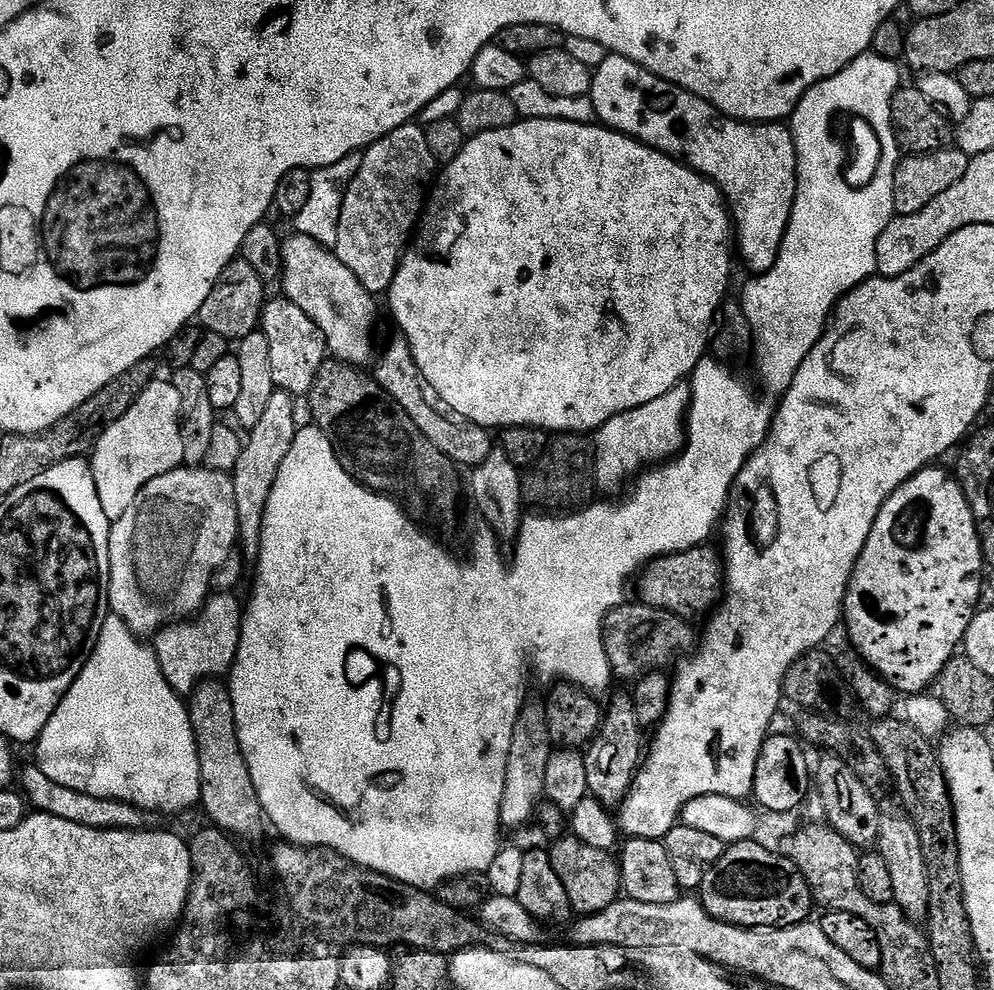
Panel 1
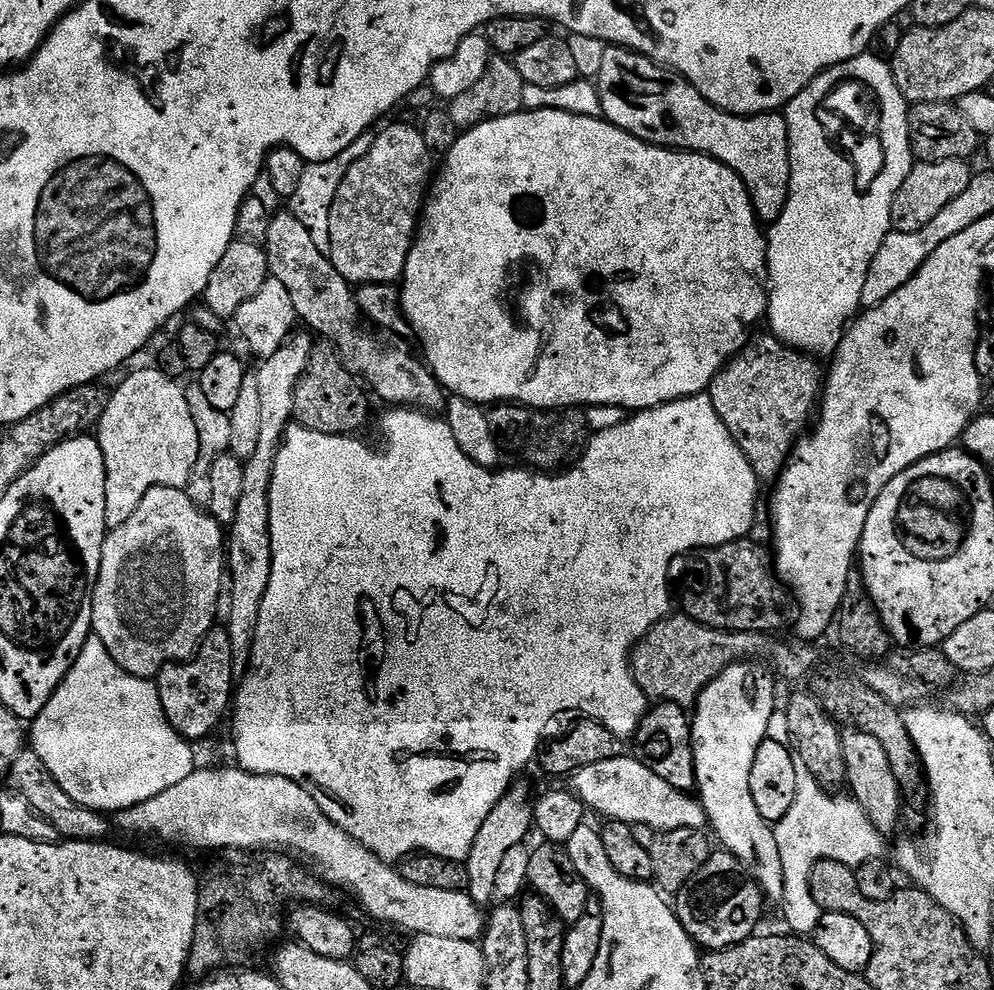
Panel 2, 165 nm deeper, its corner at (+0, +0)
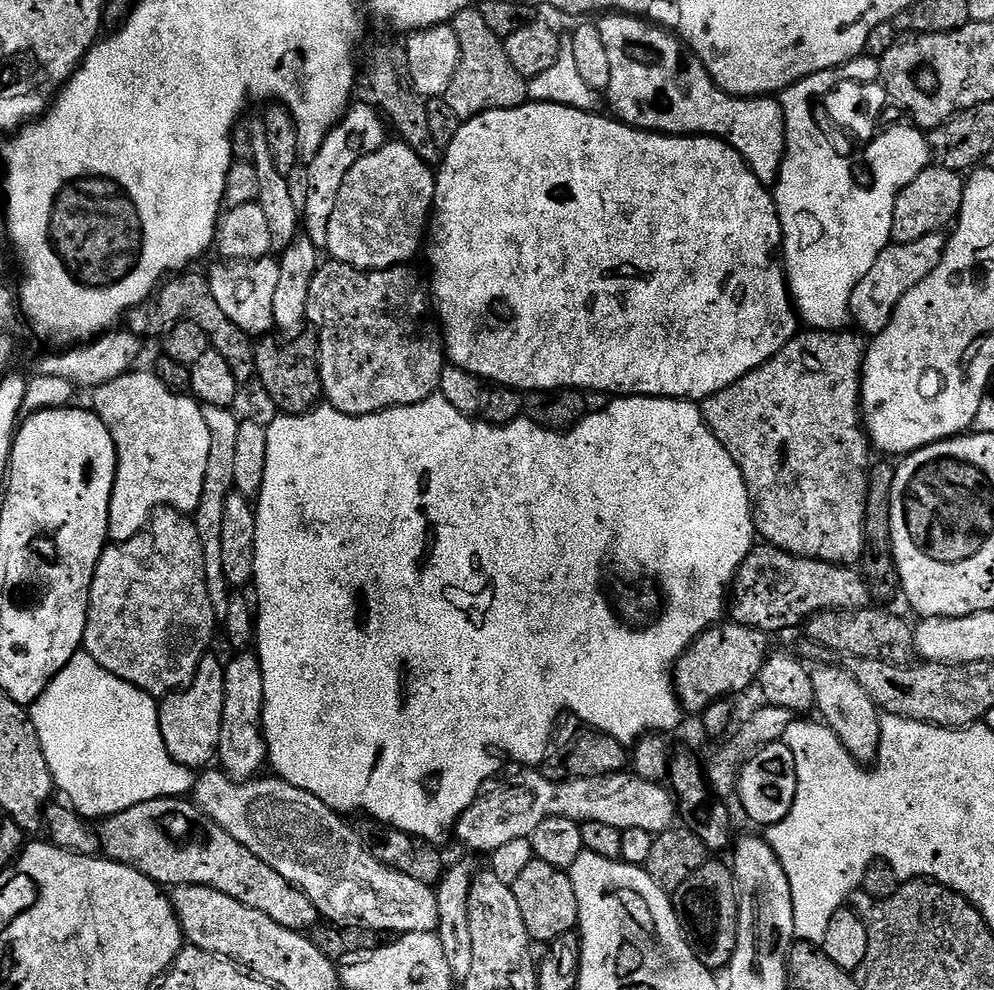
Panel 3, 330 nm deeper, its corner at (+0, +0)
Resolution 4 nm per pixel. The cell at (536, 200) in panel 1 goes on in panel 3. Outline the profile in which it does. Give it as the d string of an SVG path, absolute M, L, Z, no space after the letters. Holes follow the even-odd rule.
M529 102L529 103L527 103L527 104L523 104L523 106L521 106L521 107L520 107L520 108L511 108L511 109L510 109L510 110L494 110L494 111L493 111L493 112L483 112L483 113L482 113L482 115L481 115L481 116L475 116L475 118L474 118L474 119L473 119L473 120L466 120L466 121L463 121L463 123L461 123L461 126L460 126L460 129L459 129L459 130L458 130L458 134L454 134L454 138L453 138L453 139L452 139L452 140L451 140L451 142L449 142L449 144L447 144L447 145L446 145L446 147L445 147L445 148L444 148L444 149L443 149L443 152L442 152L442 159L441 159L441 161L440 161L440 163L439 163L439 165L438 165L438 171L437 171L437 172L436 172L436 193L435 193L435 194L434 194L434 202L433 202L433 203L432 203L432 215L431 215L431 217L430 217L430 223L429 223L429 225L428 225L428 230L427 230L427 233L426 233L426 240L427 240L427 243L428 243L428 245L427 245L427 248L428 248L428 247L429 247L429 248L428 248L428 264L429 264L429 266L430 266L430 267L432 267L432 280L431 280L431 276L430 276L430 296L431 296L431 299L432 299L432 300L433 300L433 301L434 301L434 312L435 312L435 315L436 315L436 316L437 316L437 317L438 317L438 323L439 323L439 325L440 325L440 327L441 327L441 329L442 329L442 331L443 331L443 334L444 334L444 346L445 346L445 349L446 349L446 356L447 356L447 359L448 359L448 360L449 360L449 361L451 361L451 363L452 363L452 364L453 364L453 365L455 365L455 367L458 367L458 368L462 368L462 369L464 369L464 370L466 370L466 371L467 371L467 372L470 372L470 373L472 373L472 374L474 374L474 375L475 375L475 376L479 376L479 377L480 377L480 379L481 379L481 381L484 381L484 382L491 382L491 383L492 383L492 384L504 384L504 385L505 385L505 386L507 386L507 387L508 387L508 388L519 388L519 389L520 389L520 391L521 391L521 392L523 392L523 393L525 393L525 394L531 394L531 393L533 393L533 392L552 392L552 391L554 391L554 390L555 390L555 389L556 389L556 388L575 388L575 389L577 389L577 390L583 390L583 391L584 391L584 392L607 392L607 393L609 393L609 394L611 394L611 395L612 395L612 396L613 396L613 397L616 397L616 398L619 398L619 397L622 397L622 396L663 396L663 397L665 397L665 398L667 398L667 399L669 399L669 400L690 400L690 401L693 401L693 402L702 402L702 401L704 401L704 400L705 400L705 398L707 398L707 396L709 396L709 395L710 395L710 394L714 394L714 393L715 393L715 392L717 392L717 391L718 391L718 390L726 390L726 386L730 386L730 385L731 385L731 384L733 384L733 383L734 383L734 382L738 382L738 381L739 381L739 380L741 380L741 378L742 378L742 377L743 377L743 376L745 376L745 375L746 375L746 374L750 374L750 373L751 373L751 372L753 372L753 370L754 370L754 369L756 369L756 368L757 368L757 367L758 367L758 366L762 366L762 365L763 365L763 364L765 364L765 363L766 363L766 361L768 361L768 360L769 360L769 359L770 359L770 358L774 358L774 354L778 354L778 350L782 350L782 346L786 346L786 345L787 345L787 344L788 344L788 343L790 343L790 341L792 341L792 339L793 339L793 338L794 338L794 337L795 337L795 336L797 336L797 335L798 335L798 327L797 327L797 328L796 328L796 324L797 324L797 325L798 325L798 316L797 316L797 313L796 313L796 312L795 312L795 311L794 311L794 305L793 305L793 303L792 303L792 298L791 298L791 295L790 295L790 293L789 293L789 291L788 291L788 277L787 277L787 276L785 276L785 275L784 275L784 266L783 266L783 263L781 263L781 261L780 261L780 260L779 260L779 259L778 259L778 253L779 253L779 252L780 252L780 251L781 251L781 248L782 248L782 241L783 241L783 239L784 239L784 235L783 235L783 234L782 234L782 230L781 230L781 229L780 229L780 215L779 215L779 214L778 214L778 210L777 210L777 209L776 209L776 201L775 201L775 199L774 199L774 196L773 196L773 193L772 193L772 192L771 192L771 191L769 191L769 189L768 189L768 188L767 188L767 187L766 187L766 185L765 185L765 184L764 184L764 183L762 183L762 181L760 181L760 179L759 179L759 178L758 178L758 177L756 177L756 175L755 175L755 174L753 174L753 173L752 173L752 172L751 172L751 170L749 170L749 169L748 169L748 164L747 164L747 162L745 162L745 160L743 160L743 158L741 158L741 157L740 157L740 156L739 156L739 154L738 154L738 153L736 153L736 151L735 151L735 150L734 150L734 149L732 149L732 147L731 147L731 146L729 146L729 145L728 145L728 143L726 143L726 142L725 142L725 140L718 140L718 139L716 139L716 137L715 137L715 136L665 136L665 135L663 135L663 134L661 134L661 133L658 133L658 132L646 132L646 131L644 131L644 129L643 129L643 128L632 128L632 127L631 127L631 126L630 126L630 125L629 125L629 124L625 124L625 123L623 123L623 122L621 122L621 121L619 121L619 120L617 120L617 119L615 119L615 118L613 118L613 117L612 117L612 116L611 116L611 115L608 115L608 116L609 116L609 117L608 117L608 116L604 116L604 115L605 115L605 114L597 114L597 113L594 113L594 112L583 112L583 111L582 111L582 110L578 110L578 109L577 109L577 108L567 108L567 107L566 107L566 106L562 106L562 105L561 105L561 104L538 104L538 103L535 103L535 102Z

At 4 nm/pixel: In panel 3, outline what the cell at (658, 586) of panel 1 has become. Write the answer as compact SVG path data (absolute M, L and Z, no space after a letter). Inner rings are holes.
M771 546L753 547L752 552L736 571L736 577L730 585L731 619L747 628L756 628L759 632L769 634L780 632L783 628L796 628L800 623L803 625L805 622L837 608L871 608L873 604L873 590L859 567L831 560L805 560L802 556L795 556Z

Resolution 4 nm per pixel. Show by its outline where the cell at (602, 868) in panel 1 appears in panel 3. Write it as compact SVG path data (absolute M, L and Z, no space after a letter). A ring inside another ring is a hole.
M533 858L530 866L522 870L518 882L512 885L514 899L522 910L522 922L526 922L526 930L533 941L550 942L567 932L576 932L578 918L578 894L574 890L574 882L567 871L550 866L550 862L542 862Z

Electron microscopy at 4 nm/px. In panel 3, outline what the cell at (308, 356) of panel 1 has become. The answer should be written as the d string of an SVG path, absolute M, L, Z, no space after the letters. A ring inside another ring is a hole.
M275 259L249 260L247 262L224 262L216 264L206 272L210 290L214 290L214 299L224 311L226 318L234 326L242 329L253 338L264 338L273 331L274 293L278 287L278 263Z

